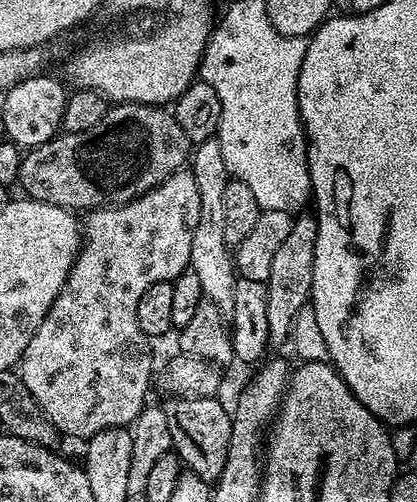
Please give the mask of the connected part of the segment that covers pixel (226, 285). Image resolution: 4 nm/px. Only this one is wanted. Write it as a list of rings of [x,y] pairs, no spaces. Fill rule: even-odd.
[[[213,138],[195,145],[190,156],[190,171],[194,174],[194,182],[198,182],[198,199],[202,206],[198,210],[198,226],[194,226],[194,242],[190,242],[190,271],[198,274],[205,300],[214,302],[220,312],[231,314],[238,273],[234,267],[233,253],[226,242],[226,205],[222,198],[230,177],[222,158],[219,139]]]

